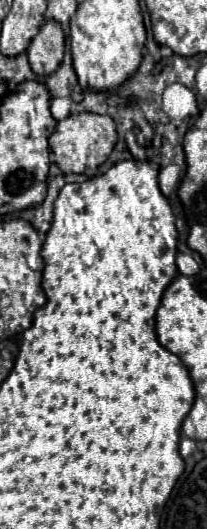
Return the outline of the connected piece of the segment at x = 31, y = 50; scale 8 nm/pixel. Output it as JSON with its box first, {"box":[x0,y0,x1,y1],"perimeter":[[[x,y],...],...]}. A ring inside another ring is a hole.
{"box":[27,21,65,77],"perimeter":[[[45,21],[39,27],[39,33],[31,39],[31,45],[27,47],[29,65],[37,75],[47,77],[61,65],[63,51],[65,35],[61,25],[57,21]]]}

